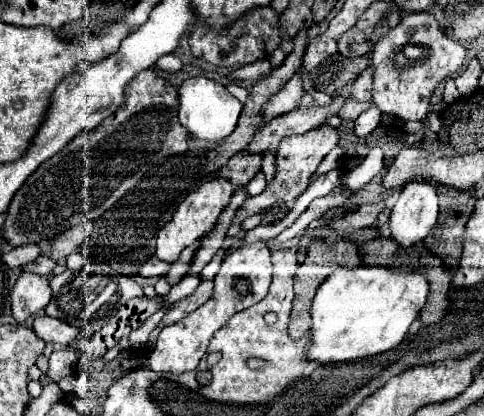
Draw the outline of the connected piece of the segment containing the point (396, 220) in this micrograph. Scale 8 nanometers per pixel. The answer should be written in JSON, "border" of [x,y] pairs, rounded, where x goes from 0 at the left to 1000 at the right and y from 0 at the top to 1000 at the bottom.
{"border":[[[857,433],[845,438],[808,505],[804,548],[808,572],[829,591],[845,596],[874,582],[907,519],[907,471],[890,438]]]}

